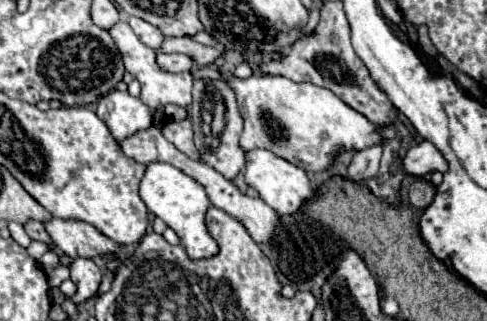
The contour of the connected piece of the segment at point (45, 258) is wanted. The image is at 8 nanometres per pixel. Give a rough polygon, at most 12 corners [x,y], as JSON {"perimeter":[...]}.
{"perimeter":[[45,252],[39,264],[47,274],[59,266],[57,252]]}

